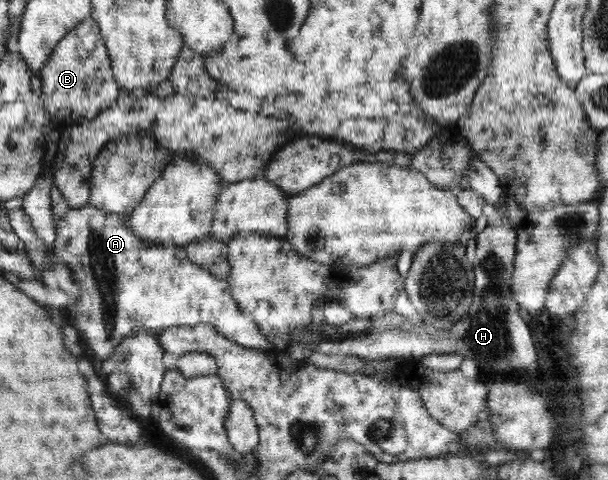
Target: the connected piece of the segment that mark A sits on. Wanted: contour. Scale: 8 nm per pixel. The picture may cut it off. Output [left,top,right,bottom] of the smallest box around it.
[53,202,278,361]

